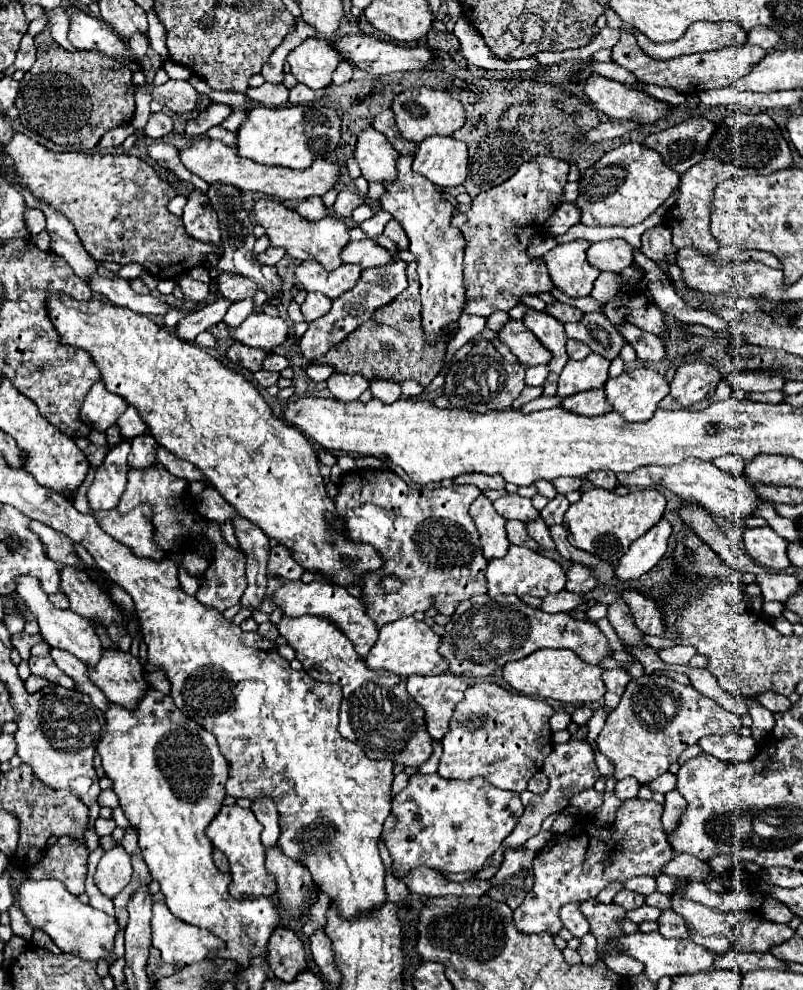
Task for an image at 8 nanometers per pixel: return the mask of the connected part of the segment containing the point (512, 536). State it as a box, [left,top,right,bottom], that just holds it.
[507,520,543,552]

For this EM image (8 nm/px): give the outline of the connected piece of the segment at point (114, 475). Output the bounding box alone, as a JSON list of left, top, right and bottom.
[87,442,131,512]

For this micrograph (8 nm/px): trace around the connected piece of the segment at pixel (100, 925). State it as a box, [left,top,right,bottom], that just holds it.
[9,866,117,966]

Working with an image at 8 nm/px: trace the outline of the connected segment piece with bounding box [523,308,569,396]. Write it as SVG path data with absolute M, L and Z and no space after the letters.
M531 308L527 310L523 322L541 340L541 344L547 350L551 350L551 354L553 354L553 360L549 362L549 378L543 386L543 394L545 396L555 396L559 374L561 374L565 362L569 360L567 350L565 350L565 342L567 342L565 328L559 320L555 320L547 312L537 312L537 310L531 310Z

